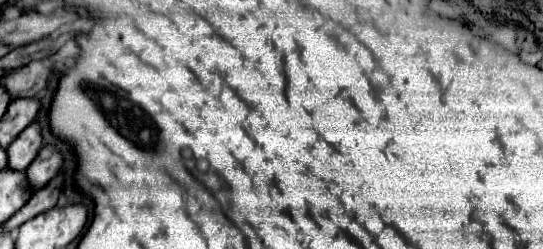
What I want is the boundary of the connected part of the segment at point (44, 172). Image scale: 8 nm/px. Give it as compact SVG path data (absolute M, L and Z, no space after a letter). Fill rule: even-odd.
M44 146L38 152L38 158L26 170L26 174L30 174L30 182L34 182L34 188L38 190L46 186L46 182L54 178L54 174L58 174L62 162L64 162L64 156L56 146Z

